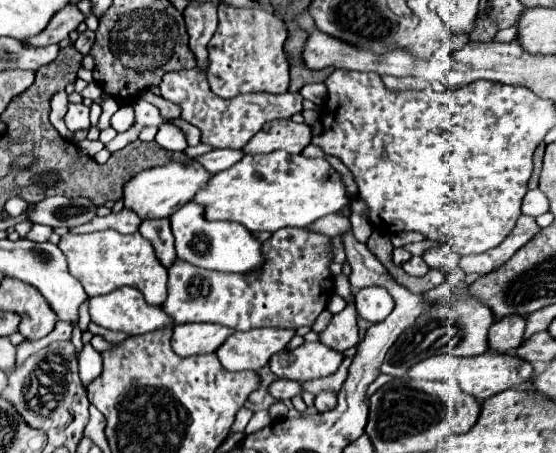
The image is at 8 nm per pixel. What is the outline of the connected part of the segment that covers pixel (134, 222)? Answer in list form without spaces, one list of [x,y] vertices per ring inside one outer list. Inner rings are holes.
[[[121,209],[119,213],[111,213],[107,217],[93,217],[91,223],[71,229],[71,233],[89,233],[89,231],[101,231],[101,229],[115,229],[119,233],[135,233],[141,225],[139,215],[135,215],[129,209]]]

